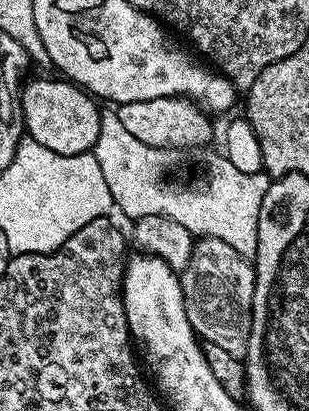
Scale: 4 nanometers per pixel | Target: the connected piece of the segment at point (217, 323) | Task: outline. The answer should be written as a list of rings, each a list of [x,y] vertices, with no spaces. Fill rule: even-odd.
[[[205,235],[194,240],[189,265],[179,275],[179,284],[185,301],[185,317],[189,317],[196,336],[203,343],[221,345],[228,353],[246,356],[255,288],[252,260],[225,245],[225,241]]]

